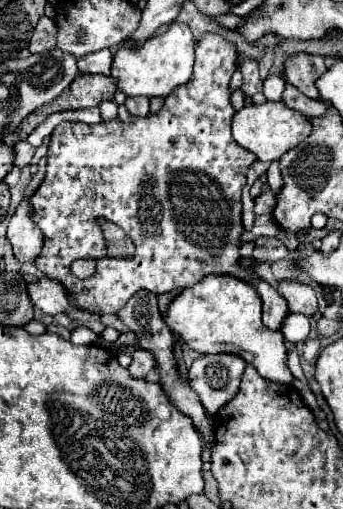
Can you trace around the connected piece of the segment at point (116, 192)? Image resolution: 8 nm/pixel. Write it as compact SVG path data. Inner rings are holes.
M206 34L196 46L196 64L190 82L176 88L176 92L164 100L158 114L132 118L128 124L118 118L94 126L66 122L54 130L46 154L46 176L28 202L34 210L34 222L44 234L44 246L36 258L36 266L48 278L64 286L76 308L92 314L116 314L138 290L164 294L176 288L194 286L204 276L222 274L252 284L262 298L264 326L280 330L288 316L286 300L266 280L254 278L240 266L238 250L242 244L240 234L244 232L240 194L246 184L246 172L256 162L256 156L246 148L240 148L230 132L236 110L230 104L228 82L236 70L236 58L234 44L226 42L222 36ZM100 218L120 226L132 240L132 260L108 256L106 238L98 226ZM78 258L96 260L94 276L80 280L70 272L70 264Z

